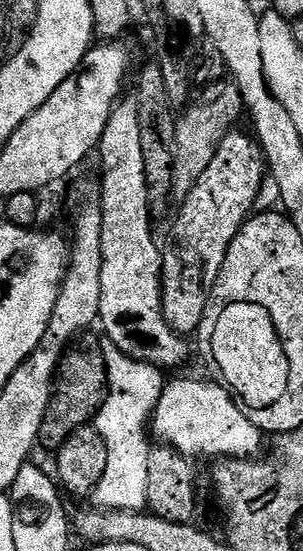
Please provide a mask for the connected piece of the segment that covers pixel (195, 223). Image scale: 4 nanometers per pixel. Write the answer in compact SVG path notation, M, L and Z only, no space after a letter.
M248 132L228 133L215 151L207 171L199 175L199 183L180 202L181 210L173 221L161 259L161 306L163 319L182 335L196 334L209 293L219 279L219 271L227 259L230 243L254 212L261 181L267 174L261 146Z

